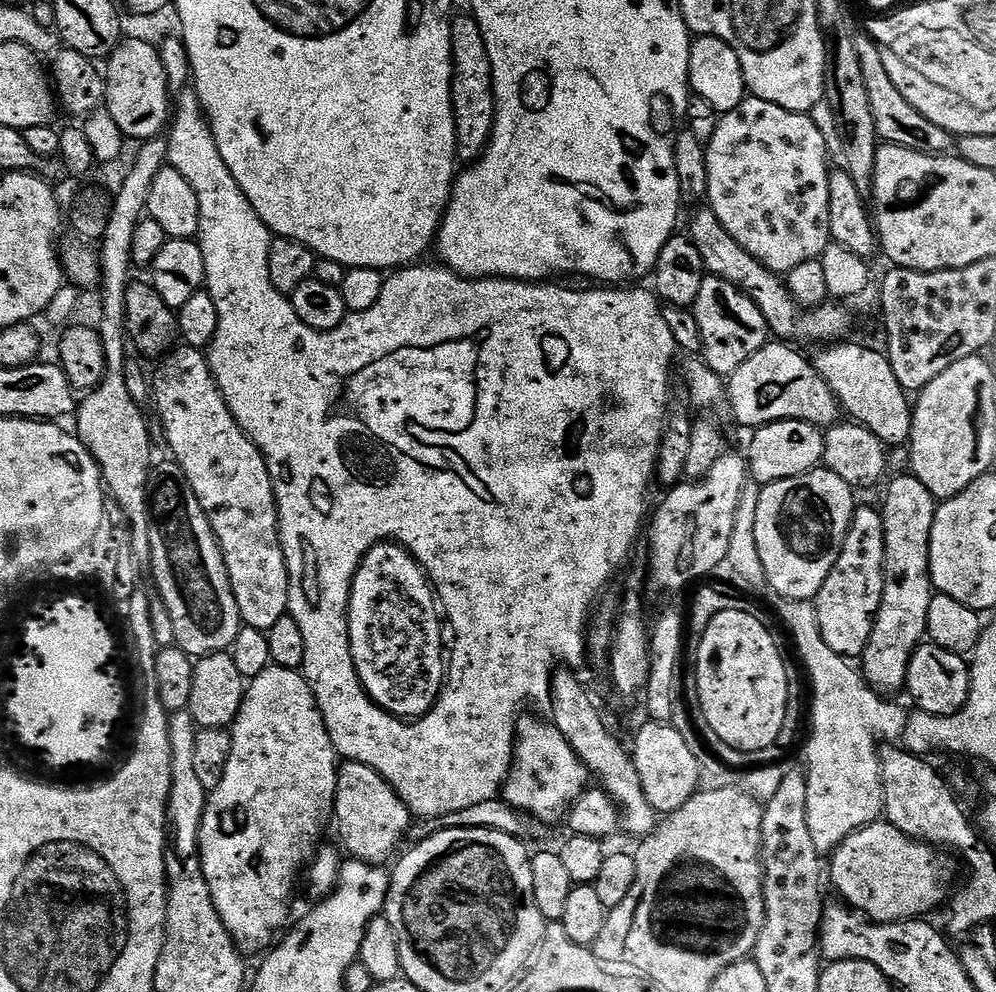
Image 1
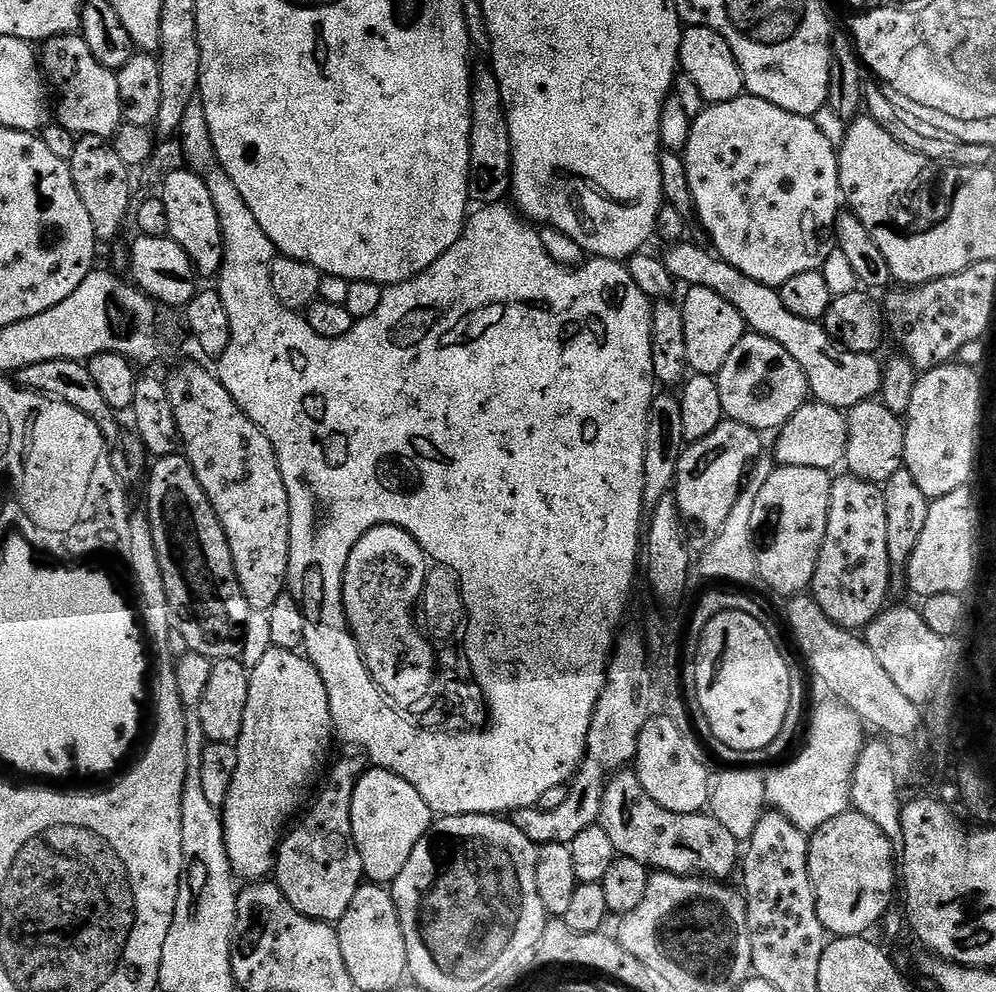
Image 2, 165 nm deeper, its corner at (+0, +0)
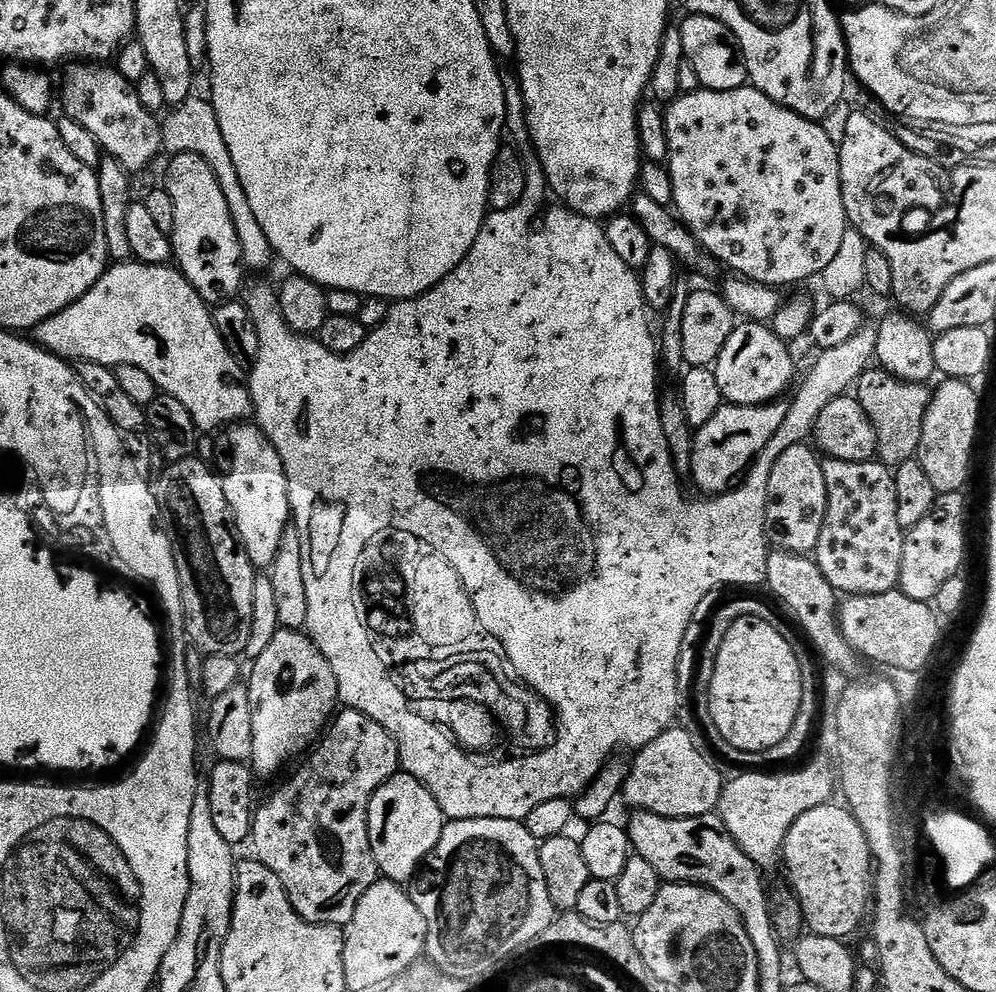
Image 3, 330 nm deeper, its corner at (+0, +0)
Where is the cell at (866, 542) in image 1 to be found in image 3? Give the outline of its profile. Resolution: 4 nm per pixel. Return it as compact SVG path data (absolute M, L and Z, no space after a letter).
M831 458L823 461L826 478L826 522L814 553L816 565L838 594L873 596L893 591L900 583L902 546L906 530L898 522L898 490L893 469L879 462L855 464Z

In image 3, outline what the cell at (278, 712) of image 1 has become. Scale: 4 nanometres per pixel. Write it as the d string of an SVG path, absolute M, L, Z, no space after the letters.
M280 628L270 646L266 647L251 668L252 677L246 680L254 722L254 750L250 767L257 777L272 776L295 756L303 757L319 741L338 708L338 682L334 682L334 670L330 670L330 662L322 658L312 639L303 631L291 628Z

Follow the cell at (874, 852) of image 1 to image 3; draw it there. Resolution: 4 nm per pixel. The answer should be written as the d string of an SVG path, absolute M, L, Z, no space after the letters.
M829 802L822 806L814 806L814 810L806 810L806 814L802 814L802 818L798 818L794 826L790 826L790 834L786 834L782 868L783 864L788 871L787 883L802 906L804 923L811 935L844 940L863 920L865 923L870 912L870 901L873 899L874 861L866 834L847 807L839 808L833 802Z

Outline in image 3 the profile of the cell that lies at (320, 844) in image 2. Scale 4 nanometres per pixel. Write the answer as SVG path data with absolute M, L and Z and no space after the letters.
M344 708L335 713L304 762L261 808L259 805L255 809L251 855L260 860L262 866L270 866L270 870L278 874L278 882L282 882L294 910L306 922L346 926L354 918L362 894L366 894L380 876L374 862L374 850L370 850L368 807L372 795L401 771L400 747L386 729L374 722L374 718L366 718L366 714L353 708Z

